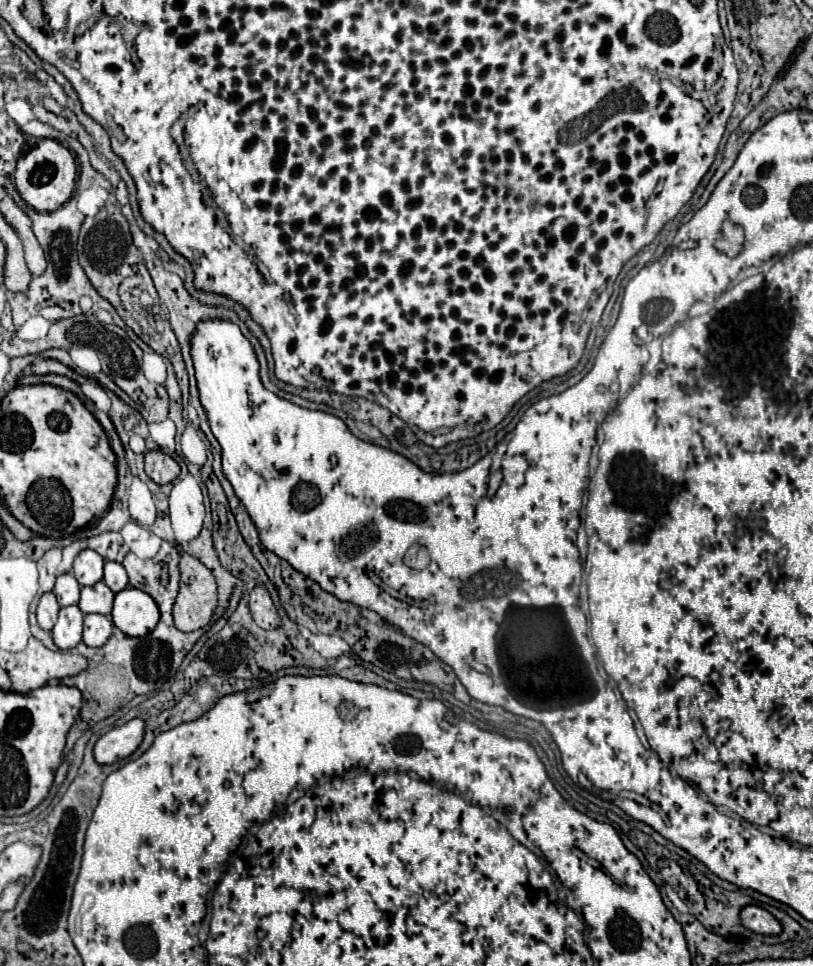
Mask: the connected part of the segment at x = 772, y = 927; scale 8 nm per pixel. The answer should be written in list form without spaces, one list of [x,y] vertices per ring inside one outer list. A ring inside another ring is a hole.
[[[746,906],[746,908],[742,908],[740,918],[742,918],[742,924],[748,930],[756,932],[756,934],[770,934],[772,936],[772,934],[780,934],[782,932],[780,922],[768,910],[764,910],[760,906]]]

